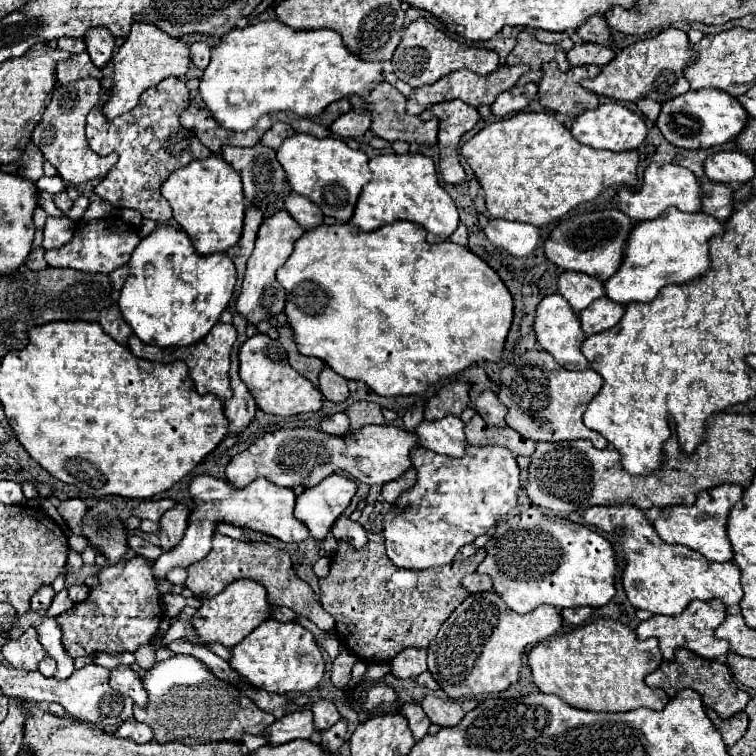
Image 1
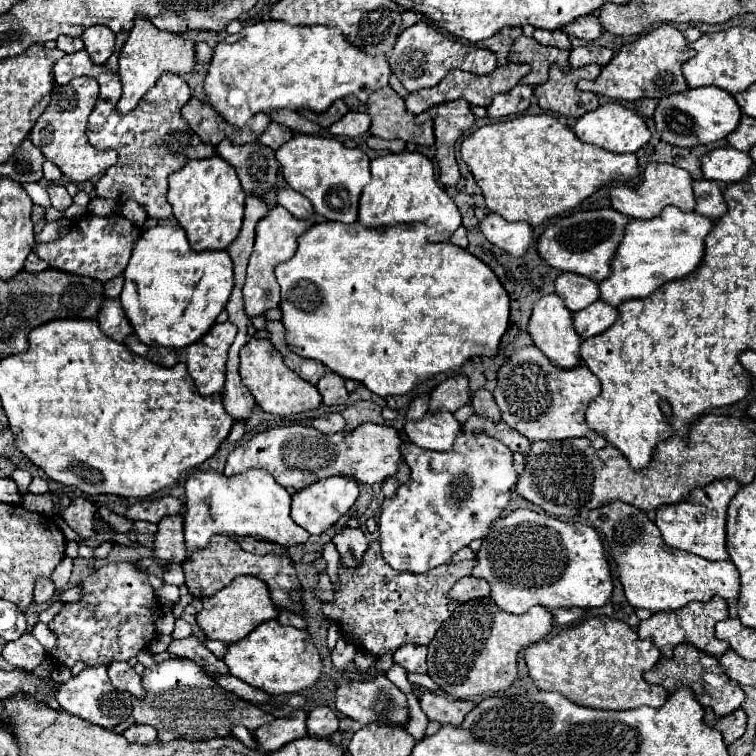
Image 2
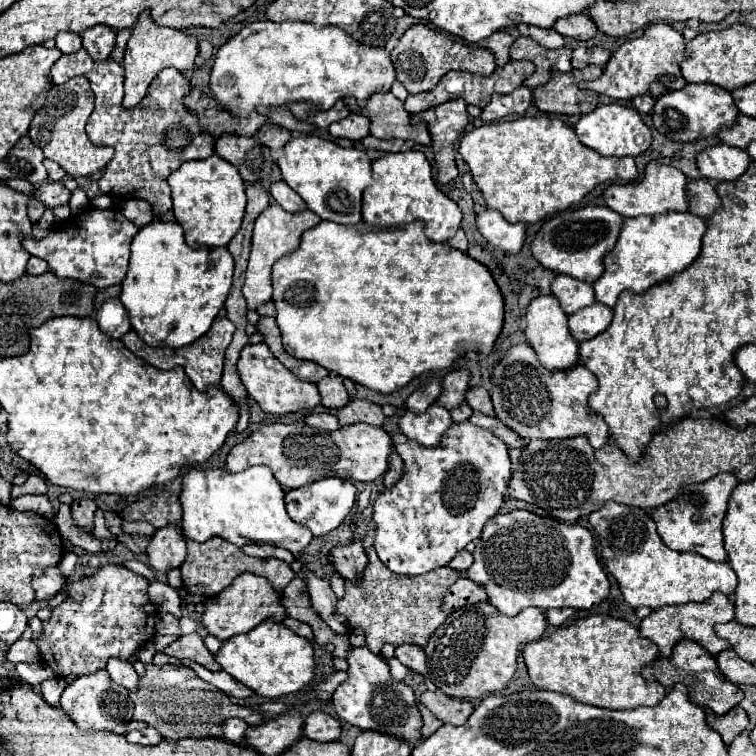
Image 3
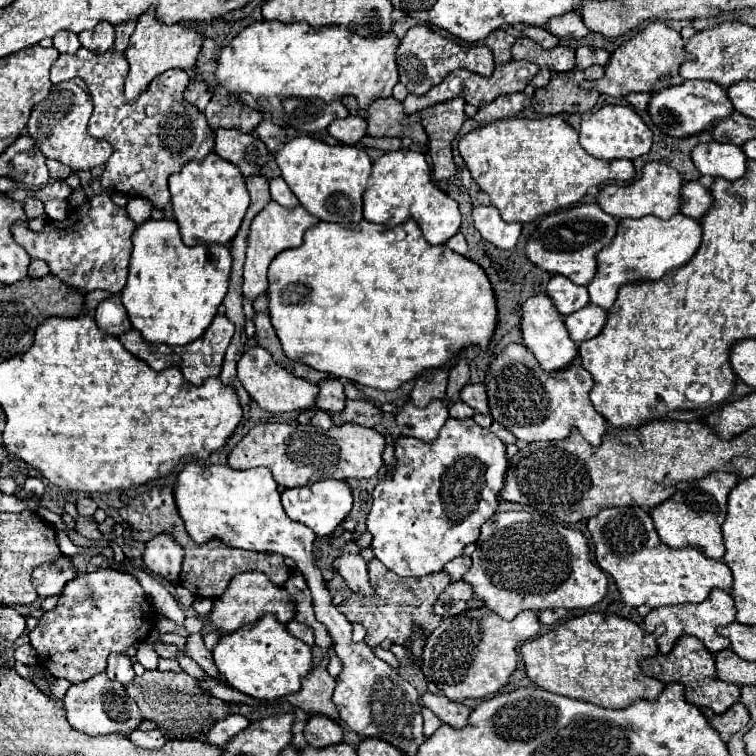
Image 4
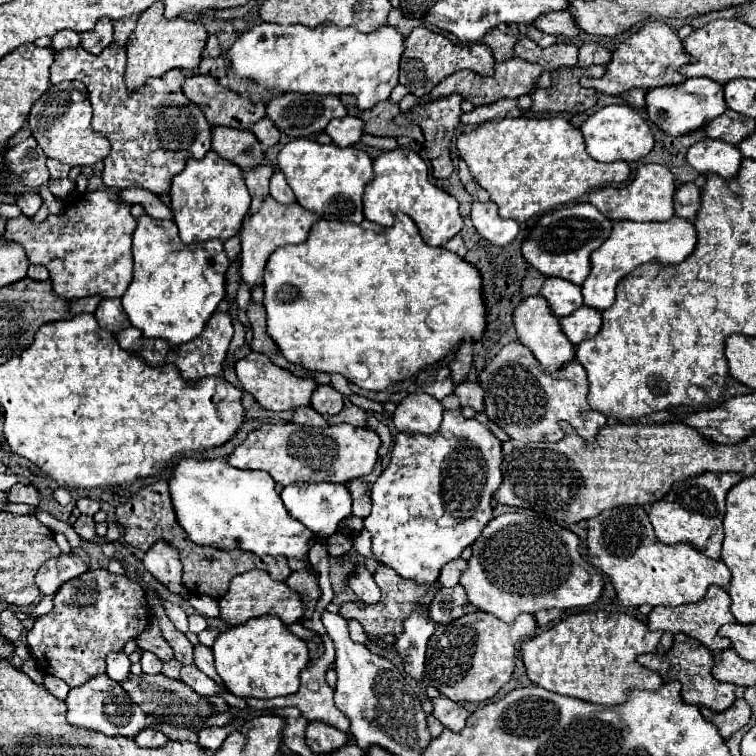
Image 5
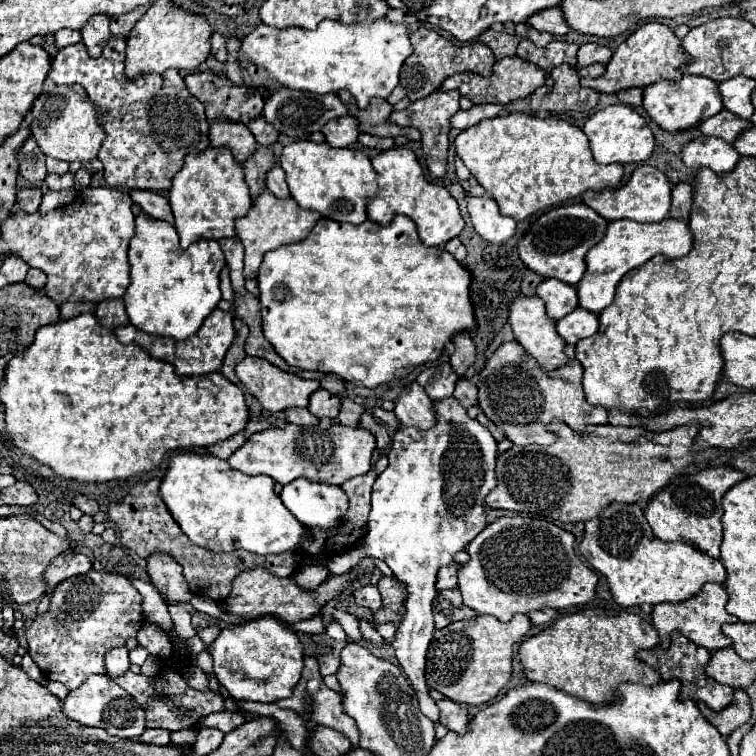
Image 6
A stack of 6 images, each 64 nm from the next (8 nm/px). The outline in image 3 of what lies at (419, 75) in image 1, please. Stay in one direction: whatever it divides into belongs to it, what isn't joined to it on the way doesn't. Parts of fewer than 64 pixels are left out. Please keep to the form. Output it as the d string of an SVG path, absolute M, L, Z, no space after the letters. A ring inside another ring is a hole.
M414 24L404 32L398 46L392 50L392 62L396 68L396 78L410 94L432 90L448 70L466 70L482 76L490 76L496 70L494 54L490 50L474 44L460 44L458 40L448 38L426 24Z

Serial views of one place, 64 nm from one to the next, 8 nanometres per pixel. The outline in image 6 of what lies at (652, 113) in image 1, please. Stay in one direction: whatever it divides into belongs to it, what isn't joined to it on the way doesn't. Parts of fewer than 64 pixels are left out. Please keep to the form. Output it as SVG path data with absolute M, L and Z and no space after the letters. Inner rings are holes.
M642 88L620 90L620 92L616 92L616 96L618 96L620 102L624 102L624 104L628 104L628 106L634 106L634 108L642 106Z

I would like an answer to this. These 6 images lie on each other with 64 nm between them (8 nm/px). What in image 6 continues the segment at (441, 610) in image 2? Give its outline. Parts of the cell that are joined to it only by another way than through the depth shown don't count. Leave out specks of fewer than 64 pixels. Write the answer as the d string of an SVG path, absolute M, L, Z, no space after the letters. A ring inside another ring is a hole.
M382 576L380 582L378 582L378 588L380 588L380 594L382 594L383 607L374 613L372 626L376 628L379 624L393 622L398 627L406 612L404 607L406 586L396 578Z

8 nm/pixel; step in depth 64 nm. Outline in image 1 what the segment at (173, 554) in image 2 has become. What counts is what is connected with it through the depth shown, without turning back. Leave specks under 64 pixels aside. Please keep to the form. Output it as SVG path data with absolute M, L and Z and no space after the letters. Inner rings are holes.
M178 504L176 508L164 512L164 516L160 518L160 548L164 552L176 548L176 544L180 544L182 540L182 534L186 530L186 524L188 524L188 514L190 510L182 504Z

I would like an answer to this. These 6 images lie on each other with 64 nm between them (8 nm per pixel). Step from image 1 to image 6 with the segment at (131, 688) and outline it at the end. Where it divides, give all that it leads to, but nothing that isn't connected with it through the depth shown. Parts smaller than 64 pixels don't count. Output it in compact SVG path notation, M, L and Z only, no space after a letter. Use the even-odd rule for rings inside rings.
M120 646L120 648L110 648L106 652L106 668L110 676L120 676L124 672L128 672L130 660L128 660L128 648Z

